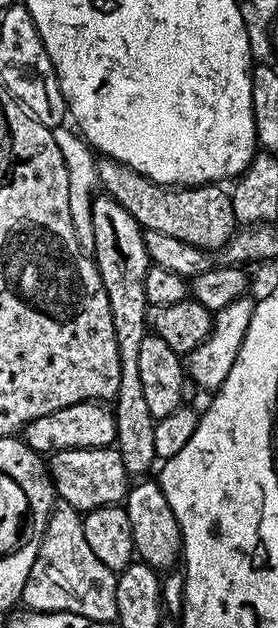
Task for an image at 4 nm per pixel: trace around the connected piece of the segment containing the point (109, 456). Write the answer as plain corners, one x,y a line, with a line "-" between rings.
82,447
51,454
47,458
48,474
61,502
74,507
81,515
98,507
121,504
127,498
130,478
122,467
122,455
115,447

